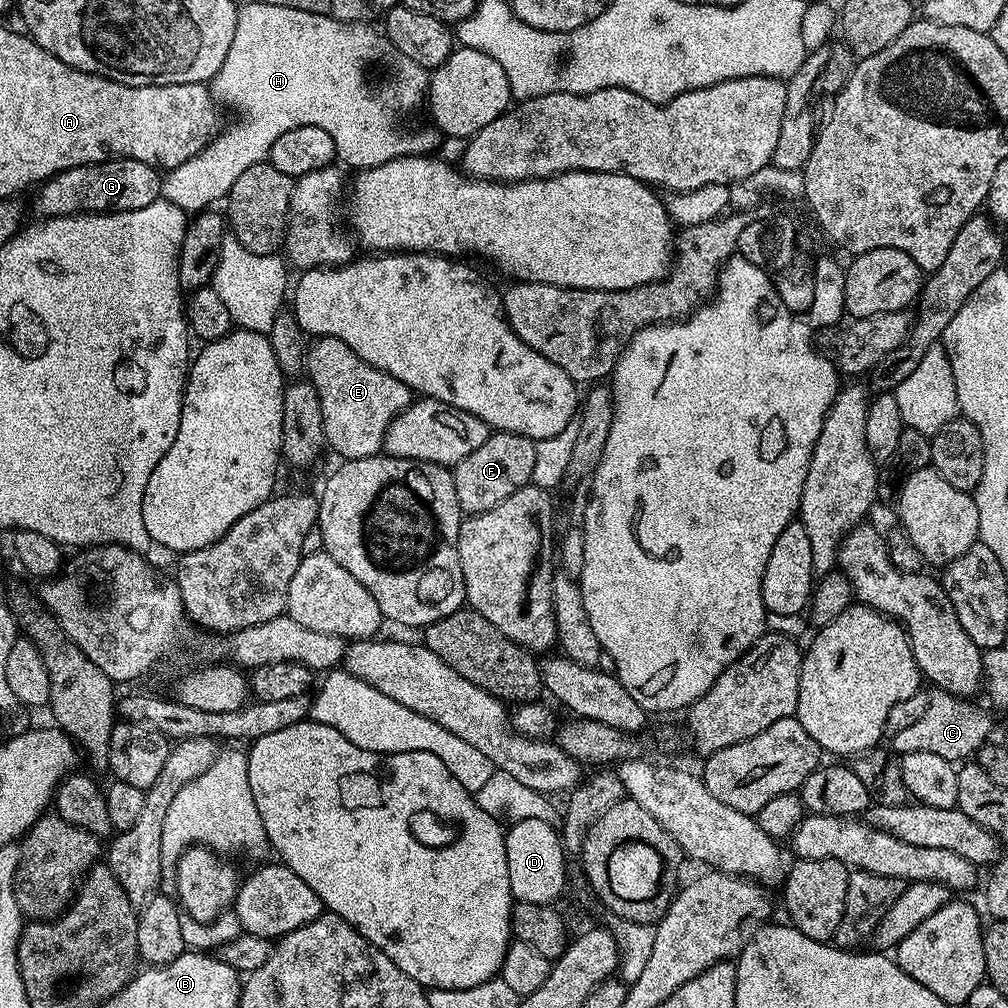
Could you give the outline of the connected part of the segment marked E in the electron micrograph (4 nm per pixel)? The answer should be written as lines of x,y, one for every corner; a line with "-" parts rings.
321,336
311,341
306,352
306,376
311,380
314,390
318,390
318,398
322,404
325,445
329,449
333,448
344,460
377,455
384,446
384,431
397,414
408,409
414,399
412,389
398,382
394,374
378,370
372,364
358,358
358,354
354,354
354,350
346,346
346,342
333,336

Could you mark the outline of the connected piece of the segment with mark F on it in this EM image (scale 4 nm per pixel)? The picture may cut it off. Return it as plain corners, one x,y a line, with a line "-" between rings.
493,431
486,438
486,442
482,442
482,446
474,450
474,454
466,454
462,462
455,464
451,473
461,513
475,514
490,510
498,506
498,502
506,502
510,494
531,484
535,444
535,440
513,432

